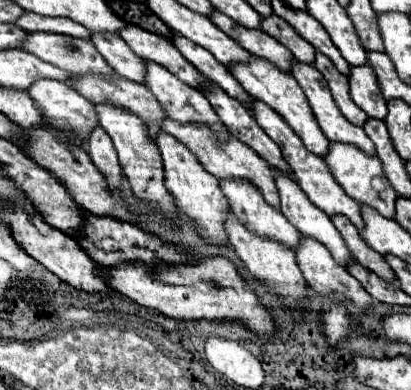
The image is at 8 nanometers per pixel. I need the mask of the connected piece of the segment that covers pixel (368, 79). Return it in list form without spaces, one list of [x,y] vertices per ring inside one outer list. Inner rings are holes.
[[[369,65],[351,67],[349,85],[351,85],[353,101],[369,117],[373,117],[373,119],[385,119],[387,117],[387,101],[381,95],[381,87],[379,87],[377,77],[373,75],[373,69]]]

